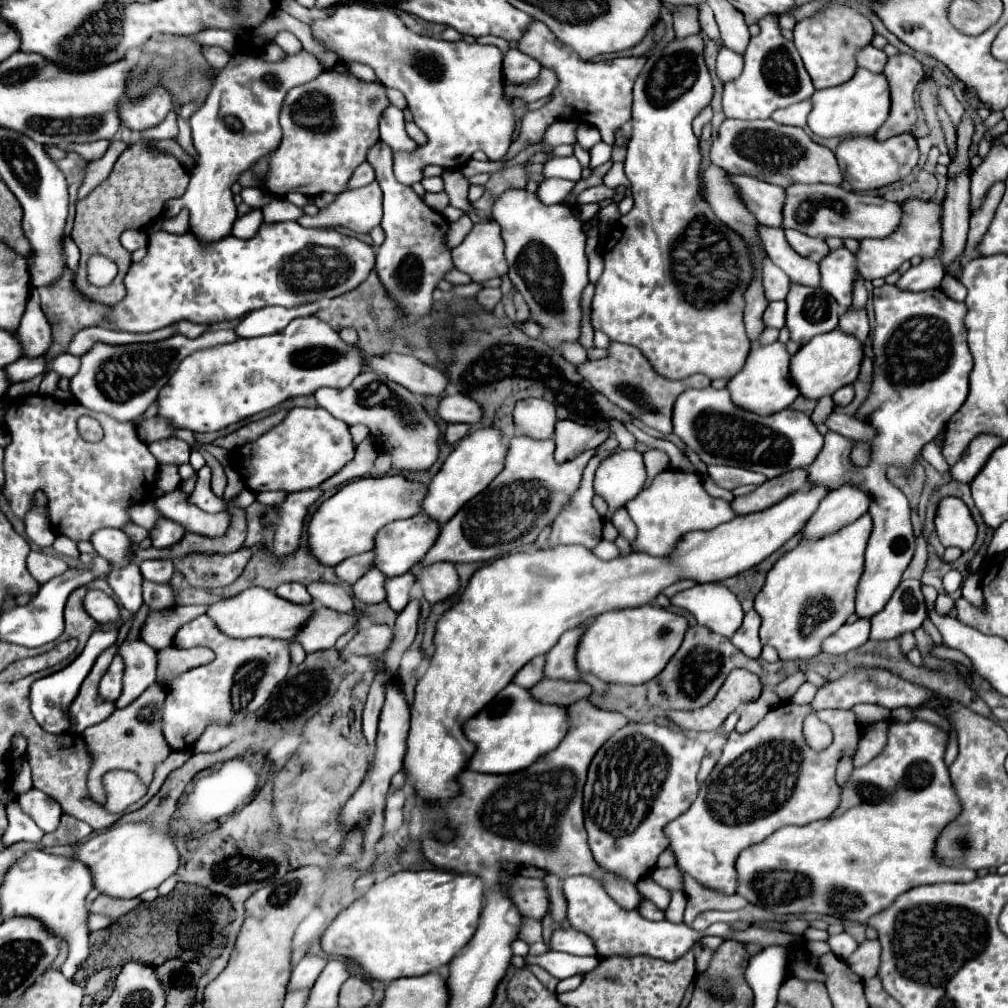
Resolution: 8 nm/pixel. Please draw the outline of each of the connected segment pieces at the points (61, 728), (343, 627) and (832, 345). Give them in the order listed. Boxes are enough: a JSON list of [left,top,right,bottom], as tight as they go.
[[30,626,118,734],[290,608,362,652],[790,330,862,400]]

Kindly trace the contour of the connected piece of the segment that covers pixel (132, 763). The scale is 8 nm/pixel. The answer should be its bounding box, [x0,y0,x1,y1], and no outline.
[82,684,170,804]

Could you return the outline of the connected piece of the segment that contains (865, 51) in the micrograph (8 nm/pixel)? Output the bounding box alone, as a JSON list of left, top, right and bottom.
[856,46,886,72]

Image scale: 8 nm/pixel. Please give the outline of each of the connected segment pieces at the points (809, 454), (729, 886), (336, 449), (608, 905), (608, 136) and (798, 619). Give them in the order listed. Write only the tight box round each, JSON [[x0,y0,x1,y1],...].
[[672,386,824,478],[664,702,860,894],[230,408,354,492],[564,875,702,962],[504,20,646,160],[754,513,872,660]]

